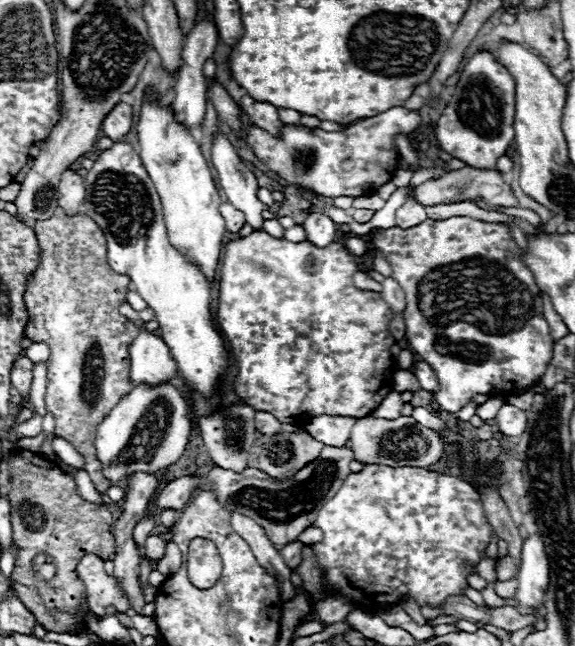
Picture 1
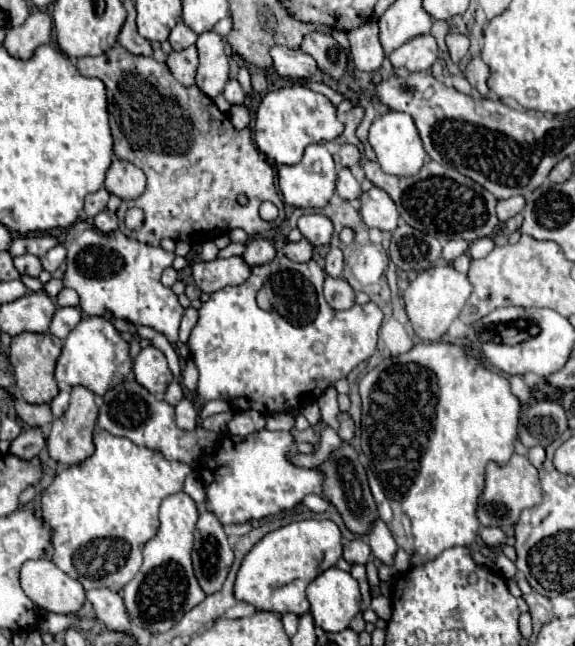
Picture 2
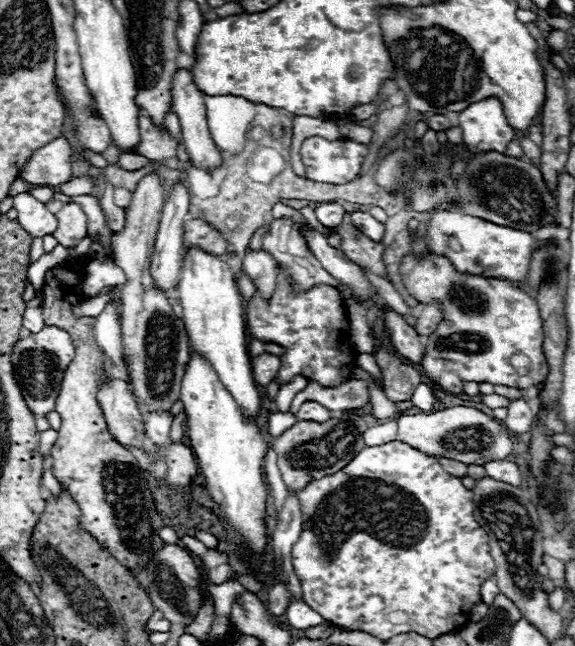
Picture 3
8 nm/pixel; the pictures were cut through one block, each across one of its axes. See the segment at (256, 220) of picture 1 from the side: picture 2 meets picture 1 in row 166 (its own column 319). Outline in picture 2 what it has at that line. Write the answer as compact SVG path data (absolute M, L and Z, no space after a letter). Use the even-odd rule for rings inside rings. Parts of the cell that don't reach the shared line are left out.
M306 214L298 220L298 230L312 246L328 246L334 234L332 222L322 214Z

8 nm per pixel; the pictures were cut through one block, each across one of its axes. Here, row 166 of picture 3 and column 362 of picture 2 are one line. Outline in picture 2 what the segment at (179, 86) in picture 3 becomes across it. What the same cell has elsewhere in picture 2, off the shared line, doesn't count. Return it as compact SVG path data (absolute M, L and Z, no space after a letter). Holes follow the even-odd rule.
M374 186L372 190L364 192L360 202L362 202L360 216L368 228L378 228L378 230L386 230L386 232L396 230L400 214L398 214L394 200L382 188Z

